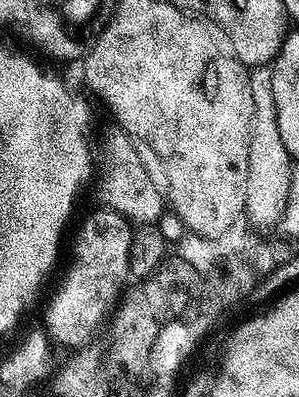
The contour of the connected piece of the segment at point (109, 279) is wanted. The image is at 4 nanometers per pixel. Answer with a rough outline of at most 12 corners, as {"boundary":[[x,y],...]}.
{"boundary":[[91,213],[45,310],[53,344],[93,343],[131,280],[134,225]]}

